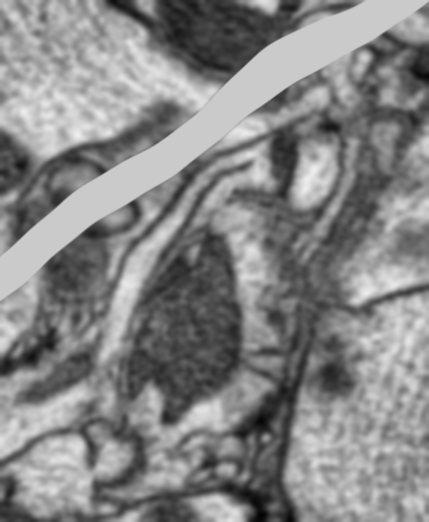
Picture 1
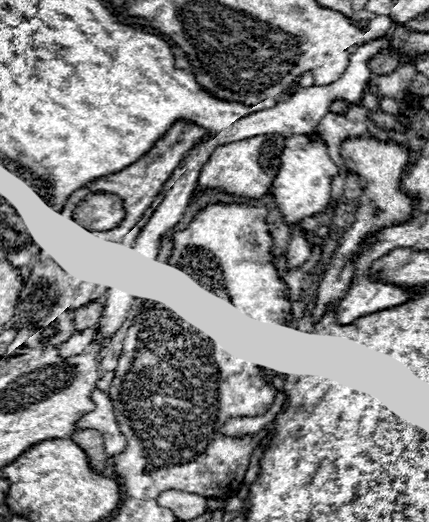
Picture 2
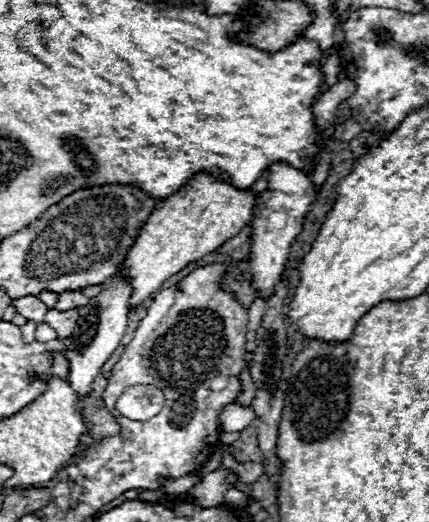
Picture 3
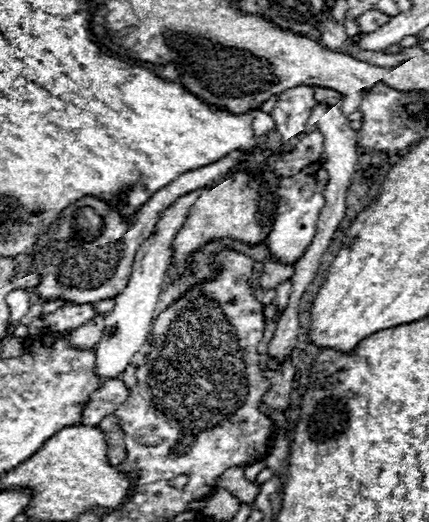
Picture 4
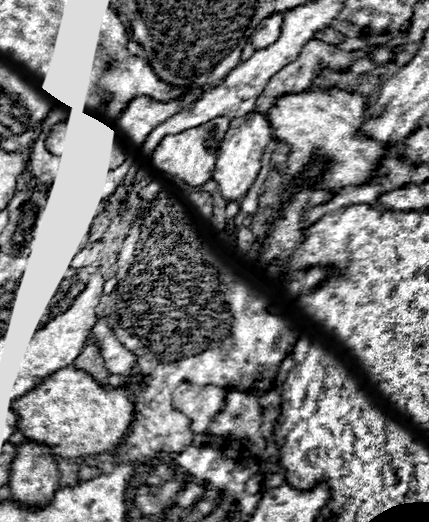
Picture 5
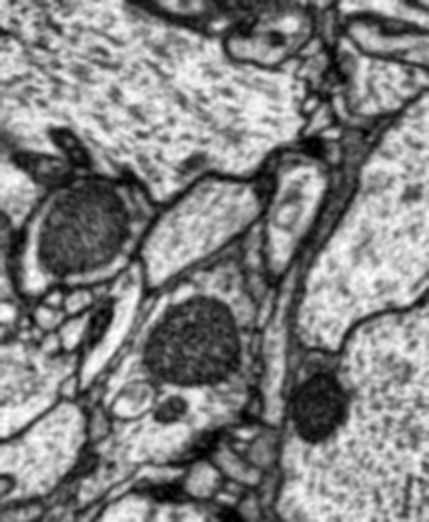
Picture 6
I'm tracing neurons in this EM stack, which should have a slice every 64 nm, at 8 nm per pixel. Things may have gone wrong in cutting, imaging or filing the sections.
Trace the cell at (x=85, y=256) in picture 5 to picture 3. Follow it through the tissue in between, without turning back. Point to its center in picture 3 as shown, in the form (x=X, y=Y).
(x=63, y=323)

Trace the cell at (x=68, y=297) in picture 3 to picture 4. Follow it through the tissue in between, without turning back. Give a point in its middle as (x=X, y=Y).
(x=72, y=316)

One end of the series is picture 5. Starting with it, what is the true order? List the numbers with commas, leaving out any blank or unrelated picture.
5, 2, 1, 4, 6, 3

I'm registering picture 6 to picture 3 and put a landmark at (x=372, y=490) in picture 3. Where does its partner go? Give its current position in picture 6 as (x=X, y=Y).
(x=371, y=479)

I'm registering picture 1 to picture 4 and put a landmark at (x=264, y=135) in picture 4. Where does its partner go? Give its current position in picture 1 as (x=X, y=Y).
(x=311, y=90)

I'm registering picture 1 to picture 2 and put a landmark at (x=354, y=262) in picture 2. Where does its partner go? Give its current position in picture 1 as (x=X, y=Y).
(x=365, y=241)

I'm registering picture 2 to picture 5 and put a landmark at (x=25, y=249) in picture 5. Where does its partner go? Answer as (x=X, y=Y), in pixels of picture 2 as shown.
(x=52, y=340)

